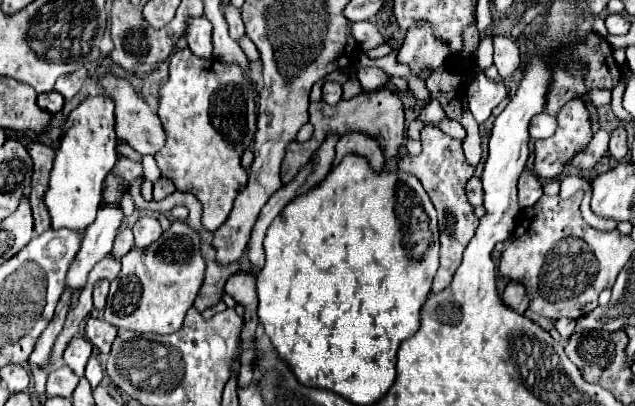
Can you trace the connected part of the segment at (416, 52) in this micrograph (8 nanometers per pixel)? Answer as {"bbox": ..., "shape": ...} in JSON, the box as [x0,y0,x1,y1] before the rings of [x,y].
{"bbox":[398,22,448,76],"shape":[[[424,22],[410,28],[398,52],[398,62],[406,62],[414,76],[418,76],[424,68],[436,70],[446,64],[446,60],[448,48],[444,48],[444,40],[436,40],[436,34]]]}

